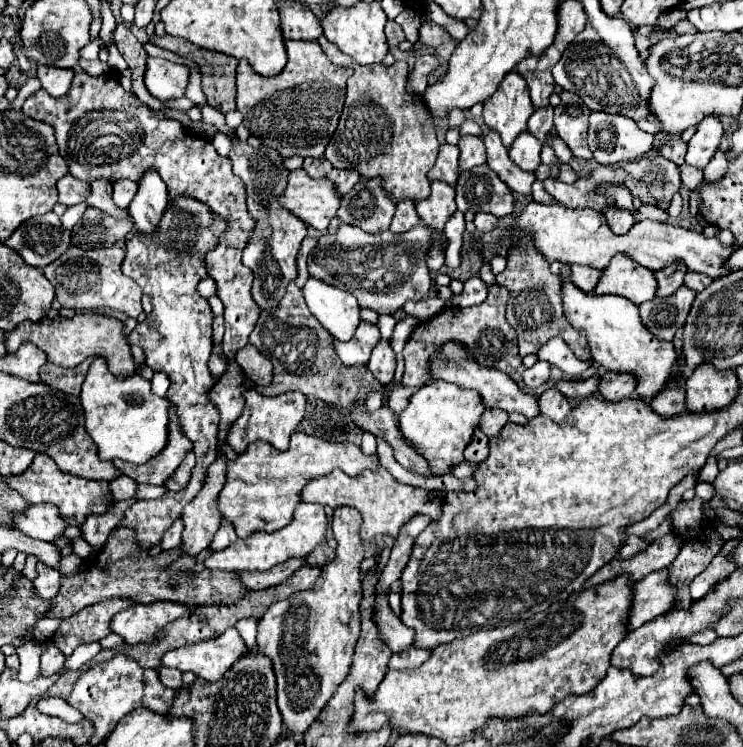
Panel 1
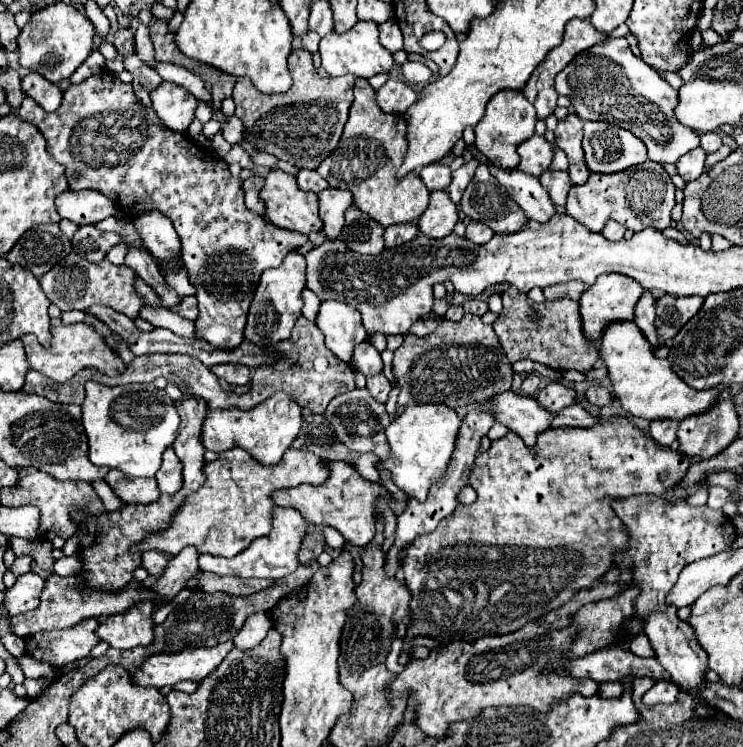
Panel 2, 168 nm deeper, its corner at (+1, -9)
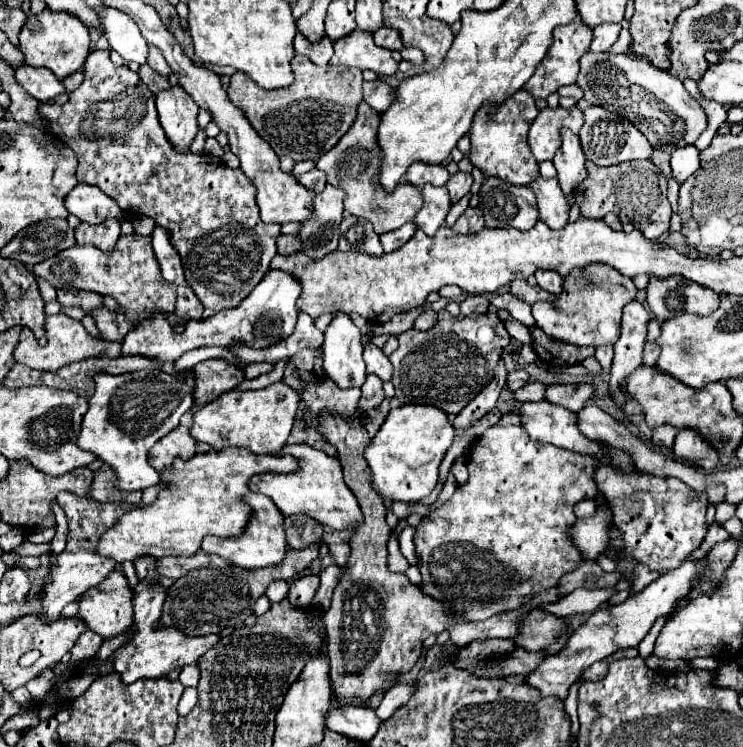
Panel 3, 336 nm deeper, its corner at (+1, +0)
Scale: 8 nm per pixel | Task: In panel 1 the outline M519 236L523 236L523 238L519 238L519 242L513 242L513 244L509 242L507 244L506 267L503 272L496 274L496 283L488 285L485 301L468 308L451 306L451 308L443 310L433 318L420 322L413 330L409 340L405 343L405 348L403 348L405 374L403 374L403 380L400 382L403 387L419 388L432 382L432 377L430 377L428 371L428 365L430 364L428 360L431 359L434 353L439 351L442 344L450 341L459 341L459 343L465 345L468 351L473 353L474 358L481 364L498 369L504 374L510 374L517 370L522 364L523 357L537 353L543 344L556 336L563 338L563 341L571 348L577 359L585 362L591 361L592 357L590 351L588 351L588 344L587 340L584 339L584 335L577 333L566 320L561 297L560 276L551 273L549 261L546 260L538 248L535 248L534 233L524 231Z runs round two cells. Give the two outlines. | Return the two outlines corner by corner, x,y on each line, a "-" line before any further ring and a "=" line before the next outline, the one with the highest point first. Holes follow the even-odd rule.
524,231
519,242
507,244
506,267
496,274
496,283
507,288
510,300
507,302
506,319
517,331
518,348
522,357
535,354
548,340
559,336
571,348
575,357
581,361
591,361
587,340
568,324
564,313
560,276
553,275
549,270
549,261
534,246
534,233
=
493,283
488,285
487,299
477,306
468,308
451,306
433,318
420,322
403,348
405,374
400,384
403,387
419,388
432,382
428,371
430,364
428,360
439,351
442,344
450,341
459,341
465,345
468,351
473,353
474,358
484,366
498,369
504,374
517,370
522,364
523,357
519,353
517,331
506,319
506,307
509,300
510,294
507,288
499,283

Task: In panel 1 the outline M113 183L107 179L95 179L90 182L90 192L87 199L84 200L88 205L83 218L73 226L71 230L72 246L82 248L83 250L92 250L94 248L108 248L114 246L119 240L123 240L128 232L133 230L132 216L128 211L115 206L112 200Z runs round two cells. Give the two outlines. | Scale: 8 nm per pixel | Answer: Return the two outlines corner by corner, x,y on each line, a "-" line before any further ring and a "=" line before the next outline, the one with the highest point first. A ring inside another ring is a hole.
95,179
90,182
90,192
87,199
84,200
88,206
99,208
110,216
116,216
119,219
128,217
128,211
122,210
115,206
112,200
113,183
107,179
=
88,206
82,217
73,226
70,233
72,246
83,250
114,246
133,230
131,215
119,219
99,210
99,208

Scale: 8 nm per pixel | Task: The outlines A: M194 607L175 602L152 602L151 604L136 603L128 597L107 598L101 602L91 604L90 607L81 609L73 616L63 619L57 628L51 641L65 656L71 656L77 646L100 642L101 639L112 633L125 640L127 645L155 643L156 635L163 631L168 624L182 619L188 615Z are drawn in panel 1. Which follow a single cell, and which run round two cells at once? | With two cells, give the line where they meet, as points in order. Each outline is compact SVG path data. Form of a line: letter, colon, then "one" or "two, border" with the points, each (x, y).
A: two, border (135, 603), (118, 611), (112, 617), (110, 620), (110, 630), (112, 632)

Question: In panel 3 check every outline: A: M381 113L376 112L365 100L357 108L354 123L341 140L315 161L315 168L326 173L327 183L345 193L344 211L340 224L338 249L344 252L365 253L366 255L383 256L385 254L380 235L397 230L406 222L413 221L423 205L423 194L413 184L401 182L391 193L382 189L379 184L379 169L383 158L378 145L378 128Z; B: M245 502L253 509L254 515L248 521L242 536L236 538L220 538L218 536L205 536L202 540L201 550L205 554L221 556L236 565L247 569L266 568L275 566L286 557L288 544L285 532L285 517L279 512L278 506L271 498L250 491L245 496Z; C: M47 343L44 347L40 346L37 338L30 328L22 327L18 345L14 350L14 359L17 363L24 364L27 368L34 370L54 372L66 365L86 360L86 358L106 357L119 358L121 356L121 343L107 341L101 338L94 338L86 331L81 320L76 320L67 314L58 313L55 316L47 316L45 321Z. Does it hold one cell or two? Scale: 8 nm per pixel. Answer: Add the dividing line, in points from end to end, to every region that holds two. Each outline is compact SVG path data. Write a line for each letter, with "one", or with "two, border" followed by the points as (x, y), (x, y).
A: two, border (345, 213), (349, 212), (358, 218), (366, 219), (379, 235)
B: one
C: one

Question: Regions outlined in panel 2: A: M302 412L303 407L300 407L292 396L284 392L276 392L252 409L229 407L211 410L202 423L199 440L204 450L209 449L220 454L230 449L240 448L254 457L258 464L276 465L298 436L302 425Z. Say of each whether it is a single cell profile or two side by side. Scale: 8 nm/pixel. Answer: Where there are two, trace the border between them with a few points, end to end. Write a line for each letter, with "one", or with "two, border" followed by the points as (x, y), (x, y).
A: one

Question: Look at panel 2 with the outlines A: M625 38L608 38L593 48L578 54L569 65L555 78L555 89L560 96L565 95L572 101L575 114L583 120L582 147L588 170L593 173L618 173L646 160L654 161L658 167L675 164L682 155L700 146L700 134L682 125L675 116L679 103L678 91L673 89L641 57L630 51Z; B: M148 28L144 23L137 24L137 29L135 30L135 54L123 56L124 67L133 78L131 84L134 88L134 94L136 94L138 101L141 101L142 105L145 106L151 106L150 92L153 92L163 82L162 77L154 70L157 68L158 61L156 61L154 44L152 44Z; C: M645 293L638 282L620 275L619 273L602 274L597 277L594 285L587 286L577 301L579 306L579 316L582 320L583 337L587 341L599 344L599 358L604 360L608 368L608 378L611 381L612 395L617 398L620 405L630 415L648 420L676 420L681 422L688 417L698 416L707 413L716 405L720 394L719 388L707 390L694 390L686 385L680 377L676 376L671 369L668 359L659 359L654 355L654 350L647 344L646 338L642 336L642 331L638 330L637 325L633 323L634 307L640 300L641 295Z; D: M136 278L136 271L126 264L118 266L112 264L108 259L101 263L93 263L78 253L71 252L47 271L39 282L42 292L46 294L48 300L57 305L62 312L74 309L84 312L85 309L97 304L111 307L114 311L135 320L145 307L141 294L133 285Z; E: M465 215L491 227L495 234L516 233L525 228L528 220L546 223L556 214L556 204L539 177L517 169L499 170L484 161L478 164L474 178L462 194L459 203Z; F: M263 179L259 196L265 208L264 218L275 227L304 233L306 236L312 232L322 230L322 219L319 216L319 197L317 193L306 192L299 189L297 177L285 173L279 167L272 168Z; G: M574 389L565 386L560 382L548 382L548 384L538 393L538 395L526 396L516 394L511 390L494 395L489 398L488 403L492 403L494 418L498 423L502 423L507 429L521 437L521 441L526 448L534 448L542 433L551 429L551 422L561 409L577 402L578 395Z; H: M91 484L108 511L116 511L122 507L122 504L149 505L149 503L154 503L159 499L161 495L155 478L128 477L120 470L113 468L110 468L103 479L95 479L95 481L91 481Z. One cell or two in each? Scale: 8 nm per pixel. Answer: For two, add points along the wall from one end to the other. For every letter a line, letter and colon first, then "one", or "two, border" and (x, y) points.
A: two, border (583, 120), (606, 121), (626, 128), (646, 147), (648, 159)
B: two, border (134, 54), (144, 64), (153, 69)
C: two, border (632, 321), (611, 323), (602, 333), (599, 344)
D: one
E: two, border (489, 164), (488, 168), (491, 175), (512, 197), (529, 219)
F: one
G: two, border (534, 397), (540, 407), (555, 414)
H: two, border (103, 477), (110, 491), (122, 503)

